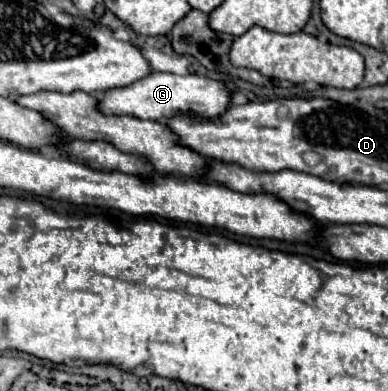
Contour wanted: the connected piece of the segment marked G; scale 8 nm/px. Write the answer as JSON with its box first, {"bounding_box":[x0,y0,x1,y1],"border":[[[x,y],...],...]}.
{"bounding_box":[99,73,231,119],"border":[[[151,73],[129,87],[105,91],[105,99],[99,103],[105,115],[133,115],[139,119],[175,117],[177,113],[193,113],[195,117],[219,117],[231,107],[231,91],[225,81],[215,81],[205,75],[175,75],[175,73]]]}

